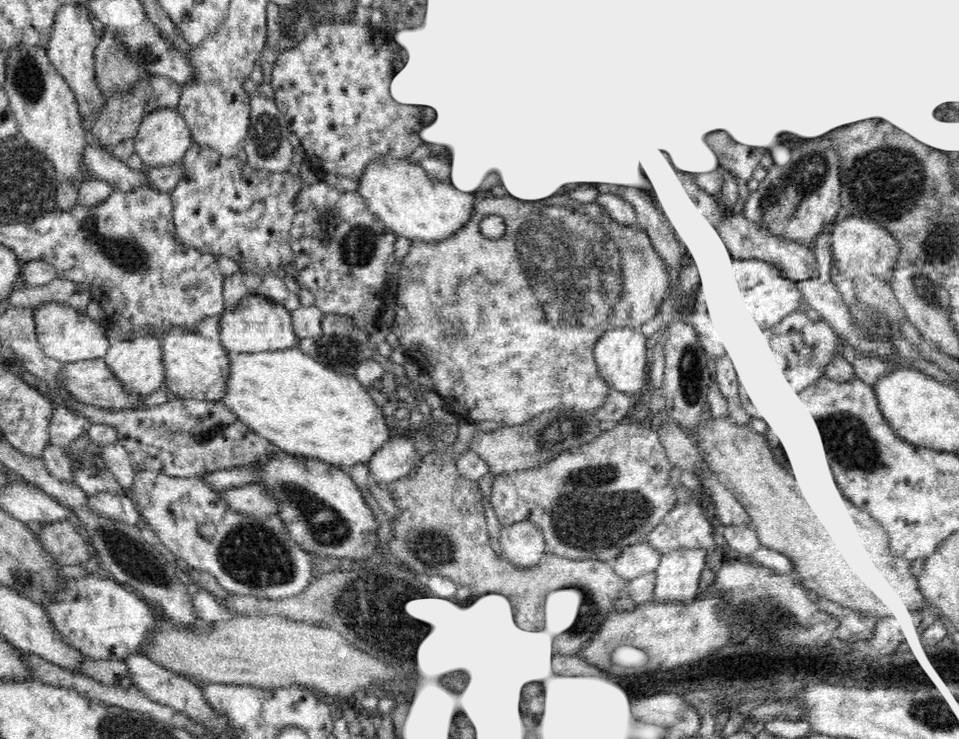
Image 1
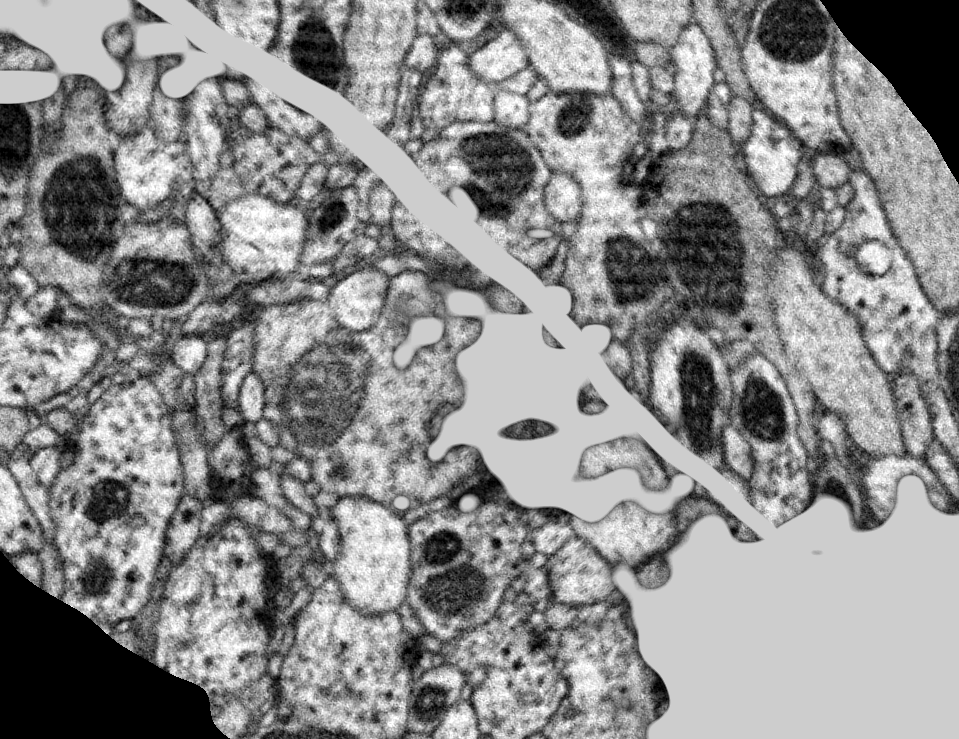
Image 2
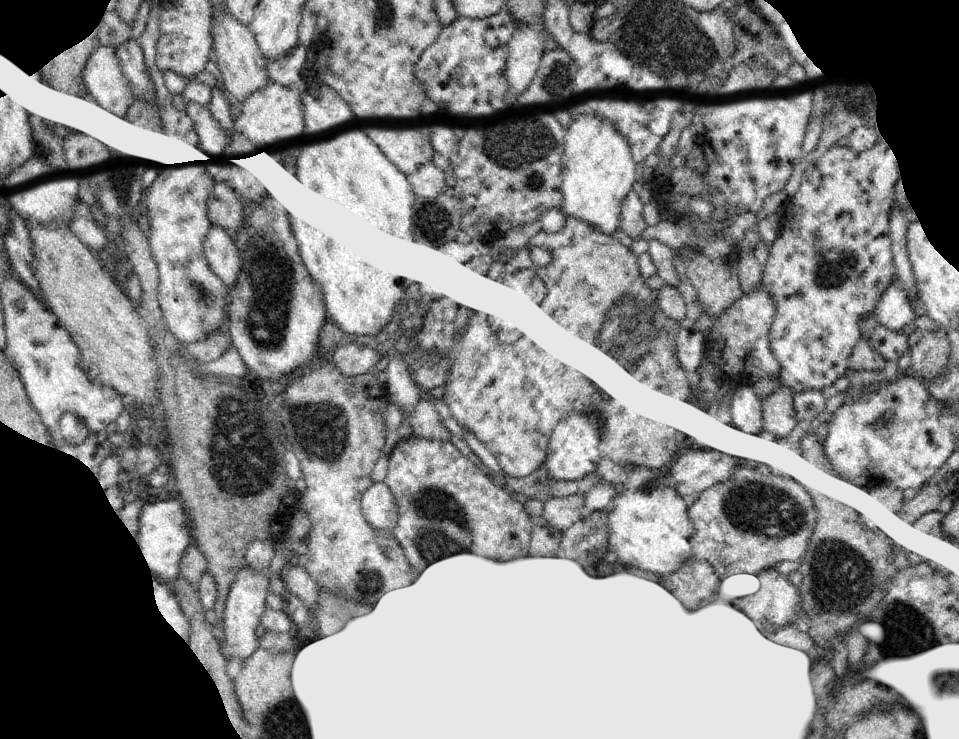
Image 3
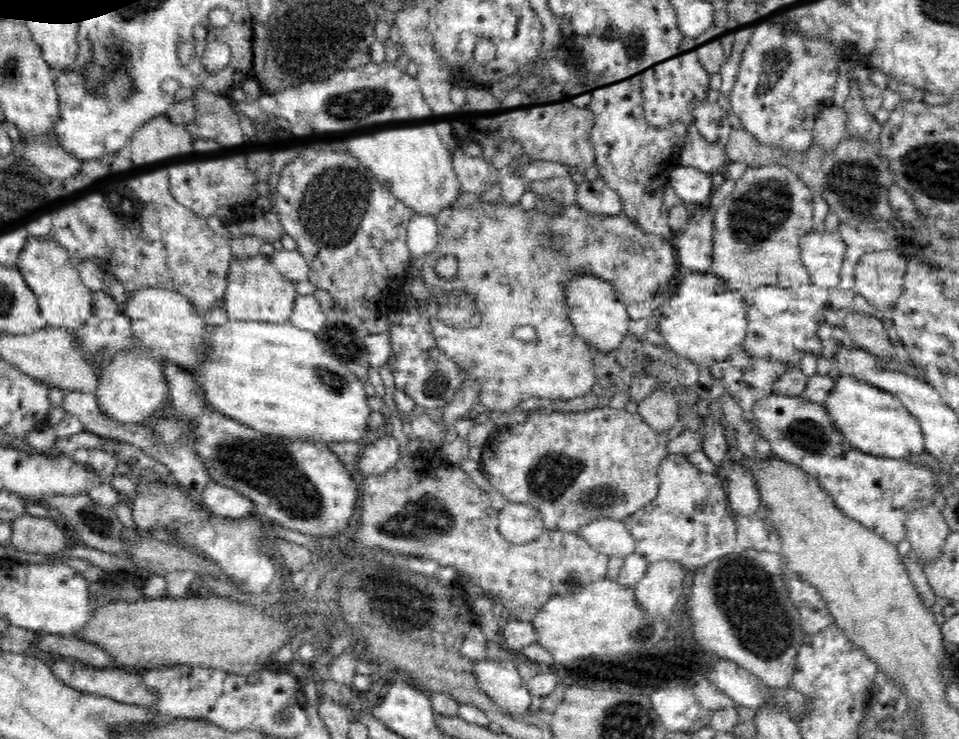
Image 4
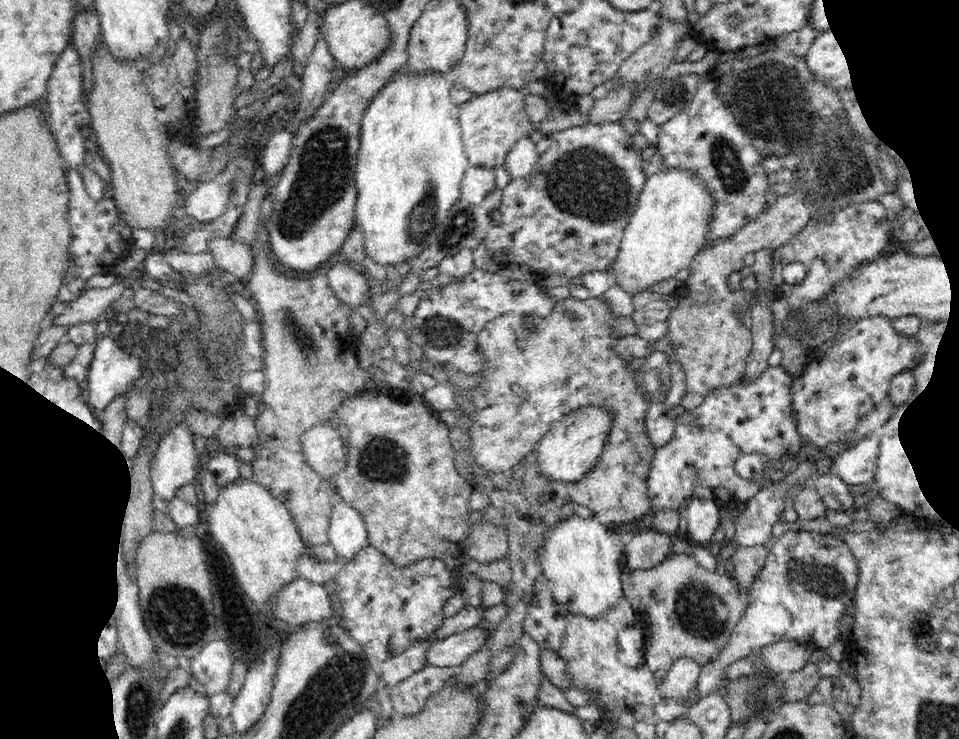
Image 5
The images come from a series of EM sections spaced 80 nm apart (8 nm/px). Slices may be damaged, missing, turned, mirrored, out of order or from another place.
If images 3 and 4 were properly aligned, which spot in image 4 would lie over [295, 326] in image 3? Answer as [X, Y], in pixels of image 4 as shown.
[330, 480]

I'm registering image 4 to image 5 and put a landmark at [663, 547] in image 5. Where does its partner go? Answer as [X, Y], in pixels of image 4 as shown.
[698, 237]

